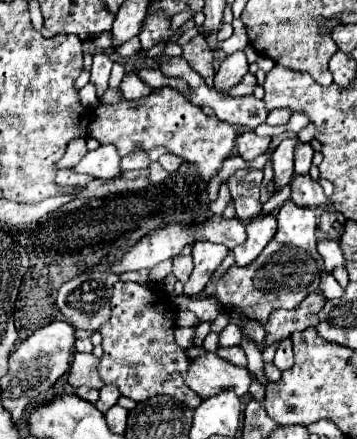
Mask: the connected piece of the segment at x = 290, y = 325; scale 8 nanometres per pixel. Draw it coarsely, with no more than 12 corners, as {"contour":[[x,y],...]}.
{"contour":[[313,291],[297,309],[271,313],[267,345],[319,323],[325,295]]}

